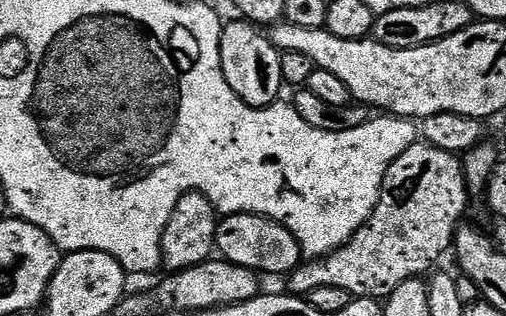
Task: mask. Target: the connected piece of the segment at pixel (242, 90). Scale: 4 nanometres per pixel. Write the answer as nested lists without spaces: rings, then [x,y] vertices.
[[[236,19],[224,26],[219,39],[219,55],[223,79],[253,109],[267,109],[283,90],[283,71],[281,70],[281,53],[269,41],[268,36],[258,26],[244,20]]]

